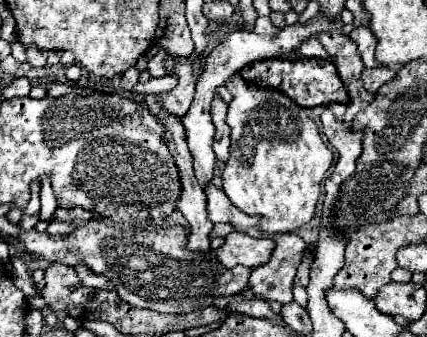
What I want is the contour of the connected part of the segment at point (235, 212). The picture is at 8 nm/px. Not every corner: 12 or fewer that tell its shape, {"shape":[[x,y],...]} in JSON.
{"shape":[[212,181],[208,217],[236,229],[258,227],[260,217],[250,217],[234,207],[226,193]]}

